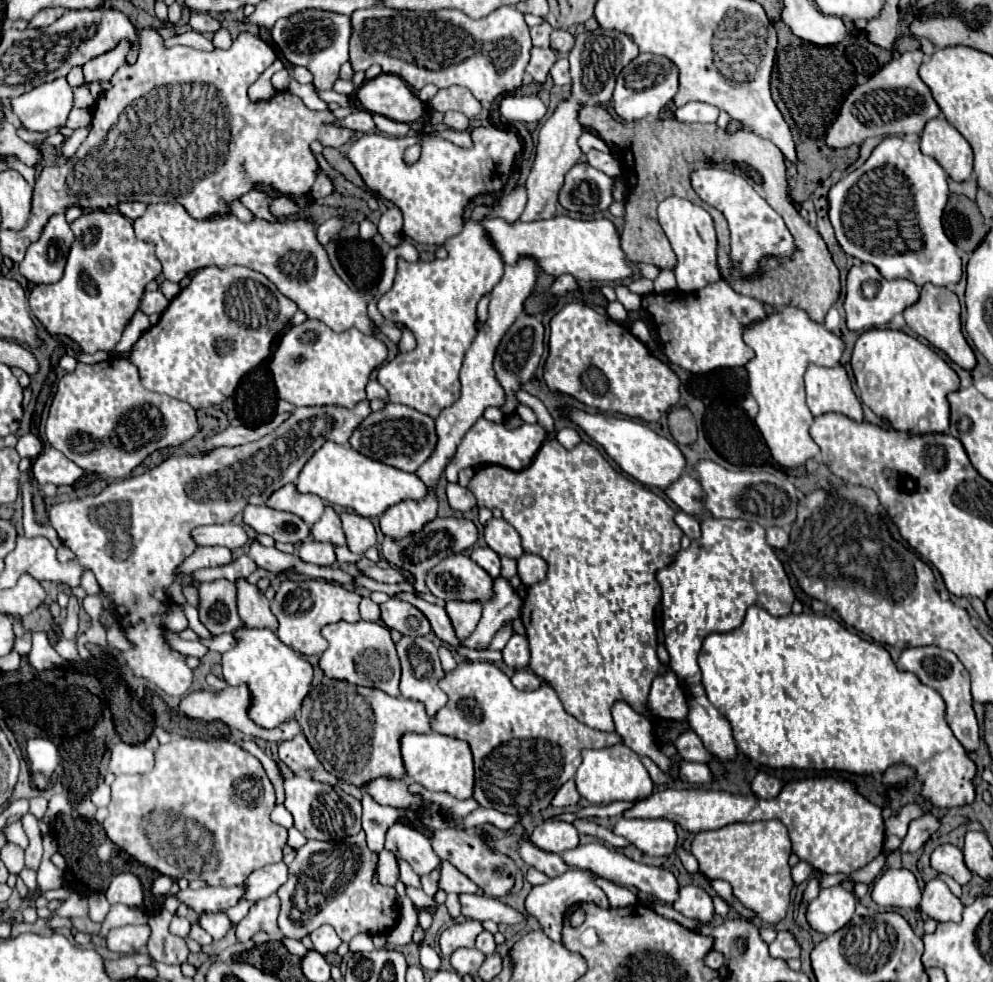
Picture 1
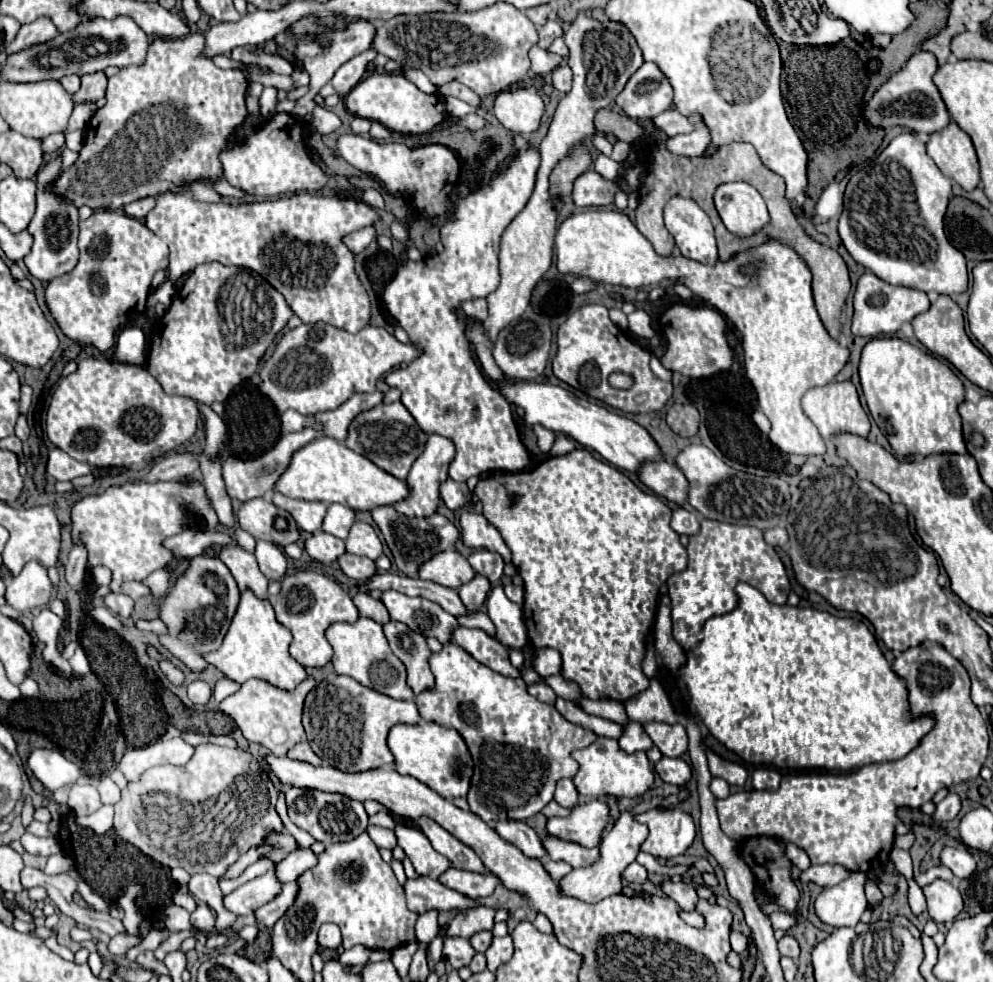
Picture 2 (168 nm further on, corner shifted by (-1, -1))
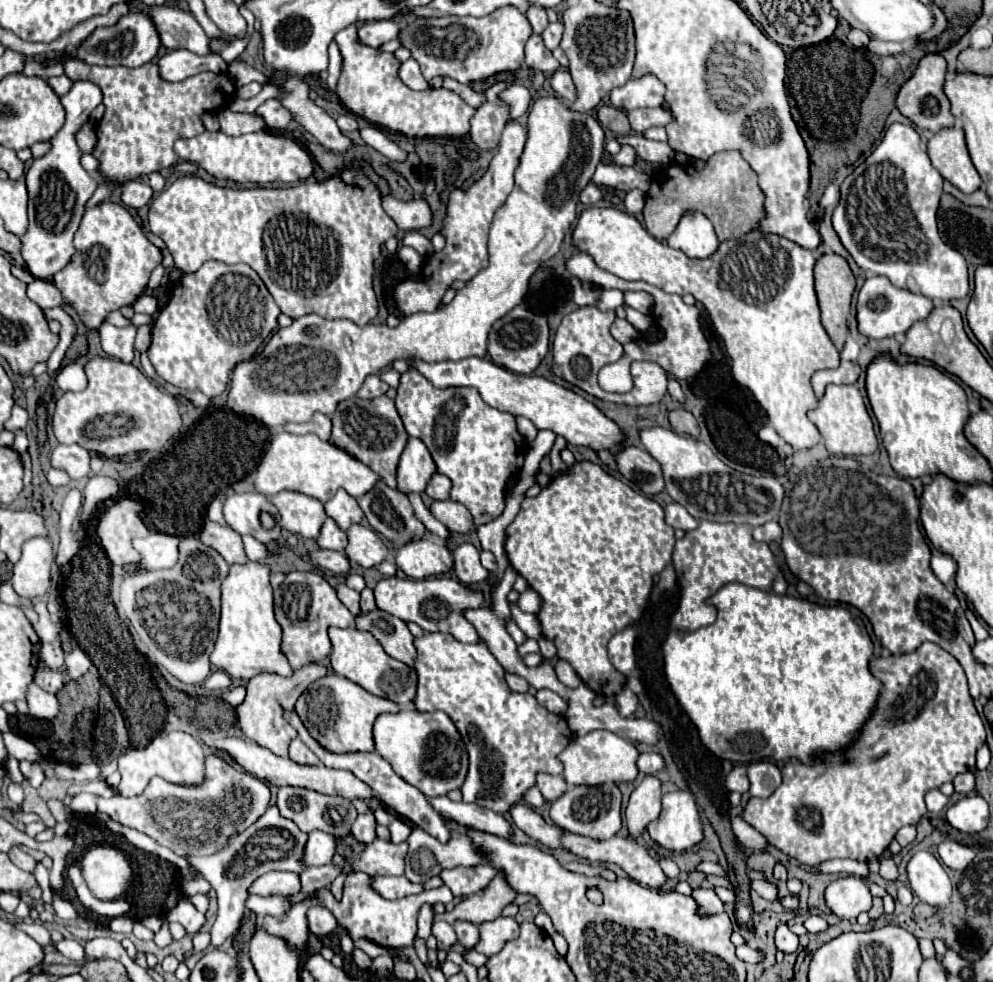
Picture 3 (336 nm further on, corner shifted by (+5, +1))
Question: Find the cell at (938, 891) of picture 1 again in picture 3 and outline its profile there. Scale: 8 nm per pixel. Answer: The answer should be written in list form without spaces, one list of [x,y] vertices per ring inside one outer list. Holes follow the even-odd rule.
[[[917,852],[907,864],[909,886],[923,904],[945,908],[951,898],[951,880],[931,852]]]

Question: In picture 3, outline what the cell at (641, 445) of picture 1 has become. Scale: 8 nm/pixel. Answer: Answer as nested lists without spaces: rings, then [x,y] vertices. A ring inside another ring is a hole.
[[[465,358],[465,360],[445,360],[437,364],[427,364],[421,360],[411,362],[433,386],[449,388],[449,386],[473,386],[479,390],[483,400],[503,412],[513,416],[529,418],[539,430],[551,430],[557,436],[563,436],[573,446],[587,446],[595,452],[615,450],[625,444],[625,434],[617,422],[607,418],[595,404],[585,400],[583,396],[551,382],[541,376],[521,376],[509,372],[487,358]]]

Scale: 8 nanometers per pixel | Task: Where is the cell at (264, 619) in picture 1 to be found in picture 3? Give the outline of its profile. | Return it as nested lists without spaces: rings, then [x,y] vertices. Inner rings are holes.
[[[205,520],[205,526],[203,526],[199,538],[203,544],[217,550],[225,558],[227,564],[247,564],[243,540],[229,526],[219,526],[215,522]]]

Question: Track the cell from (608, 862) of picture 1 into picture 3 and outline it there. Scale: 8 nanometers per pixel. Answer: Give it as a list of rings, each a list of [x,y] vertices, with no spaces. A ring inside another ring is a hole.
[[[515,804],[509,810],[509,814],[513,818],[513,824],[517,828],[521,828],[535,842],[539,842],[551,850],[565,850],[565,846],[563,846],[565,830],[561,830],[559,826],[547,824],[533,808],[529,808],[525,804]]]

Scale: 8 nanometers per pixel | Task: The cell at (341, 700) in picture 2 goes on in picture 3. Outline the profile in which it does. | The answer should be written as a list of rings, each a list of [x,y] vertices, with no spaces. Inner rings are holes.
[[[327,674],[309,684],[309,688],[299,696],[295,704],[297,716],[303,720],[309,734],[329,752],[349,754],[349,752],[375,752],[373,742],[373,724],[383,712],[399,712],[401,706],[393,700],[379,698],[359,684],[337,676]]]

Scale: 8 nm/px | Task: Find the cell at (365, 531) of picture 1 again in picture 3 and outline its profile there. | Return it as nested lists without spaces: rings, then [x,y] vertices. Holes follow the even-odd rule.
[[[353,524],[347,530],[347,538],[349,538],[349,544],[345,548],[345,554],[351,562],[363,568],[371,568],[387,558],[387,546],[381,542],[375,530],[365,528],[361,524]]]

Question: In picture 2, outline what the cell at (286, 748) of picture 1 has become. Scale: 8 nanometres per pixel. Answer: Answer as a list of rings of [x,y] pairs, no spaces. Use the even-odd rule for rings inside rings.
[[[301,742],[301,744],[297,744],[295,748],[291,748],[289,754],[287,754],[287,758],[291,758],[291,760],[301,760],[301,762],[307,762],[307,764],[313,764],[313,766],[321,766],[321,764],[323,764],[323,760],[311,750],[309,742]]]

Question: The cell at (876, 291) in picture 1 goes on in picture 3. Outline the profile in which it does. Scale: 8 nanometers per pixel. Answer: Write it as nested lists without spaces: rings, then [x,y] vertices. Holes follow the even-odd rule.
[[[869,276],[857,298],[857,330],[867,338],[895,336],[899,332],[907,332],[913,322],[927,318],[931,310],[933,302],[927,296],[895,288],[885,276]]]

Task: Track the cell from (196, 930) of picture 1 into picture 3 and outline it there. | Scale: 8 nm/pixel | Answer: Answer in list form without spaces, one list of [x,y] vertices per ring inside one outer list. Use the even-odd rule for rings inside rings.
[[[273,804],[253,826],[249,826],[239,836],[235,836],[225,850],[213,856],[187,856],[187,860],[201,870],[203,878],[209,880],[209,884],[217,892],[219,912],[211,928],[211,944],[215,948],[219,948],[227,938],[237,934],[245,912],[247,888],[249,884],[253,884],[253,880],[257,880],[269,870],[291,870],[291,872],[305,870],[305,864],[301,864],[301,852],[303,852],[305,840],[307,840],[307,834],[303,834],[293,824],[293,820],[283,818],[279,814],[279,808]]]

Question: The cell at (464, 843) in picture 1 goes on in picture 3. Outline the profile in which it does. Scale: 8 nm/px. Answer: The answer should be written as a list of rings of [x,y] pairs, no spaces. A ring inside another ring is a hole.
[[[291,712],[289,714],[289,724],[293,724],[295,726],[295,730],[299,732],[299,738],[303,740],[303,744],[307,746],[307,748],[311,748],[313,752],[315,752],[315,756],[327,766],[327,768],[339,768],[339,770],[351,770],[359,780],[365,780],[365,784],[369,784],[375,792],[377,792],[377,798],[383,802],[383,804],[387,804],[389,808],[393,808],[399,816],[403,816],[403,818],[407,818],[413,826],[417,826],[417,828],[421,828],[421,830],[425,830],[427,834],[431,834],[433,838],[437,838],[439,842],[449,842],[449,838],[451,838],[451,834],[449,834],[449,830],[445,828],[445,824],[443,824],[443,820],[441,820],[441,816],[433,810],[433,806],[431,806],[431,802],[429,802],[429,798],[419,790],[419,788],[415,788],[415,786],[411,786],[409,782],[405,782],[401,776],[397,776],[395,772],[393,772],[393,768],[391,768],[391,764],[387,762],[387,760],[383,760],[379,754],[369,754],[369,752],[351,752],[351,754],[333,754],[333,752],[325,752],[325,748],[321,748],[311,736],[309,736],[309,732],[305,730],[305,726],[301,724],[301,720],[299,720],[299,716],[295,714],[295,712]]]

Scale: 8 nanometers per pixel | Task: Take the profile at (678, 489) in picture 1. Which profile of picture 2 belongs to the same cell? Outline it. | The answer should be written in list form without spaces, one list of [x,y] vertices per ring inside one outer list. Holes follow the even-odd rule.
[[[665,460],[647,462],[637,470],[637,476],[657,496],[663,496],[669,502],[677,502],[677,504],[687,502],[689,482],[675,464],[669,464]]]

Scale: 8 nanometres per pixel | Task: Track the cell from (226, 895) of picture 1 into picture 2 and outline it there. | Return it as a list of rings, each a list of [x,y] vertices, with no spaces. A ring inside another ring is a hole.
[[[269,870],[267,874],[245,882],[237,890],[233,890],[229,896],[223,898],[225,908],[233,914],[251,914],[259,906],[271,902],[271,898],[279,896],[281,882],[275,878],[275,870]]]

